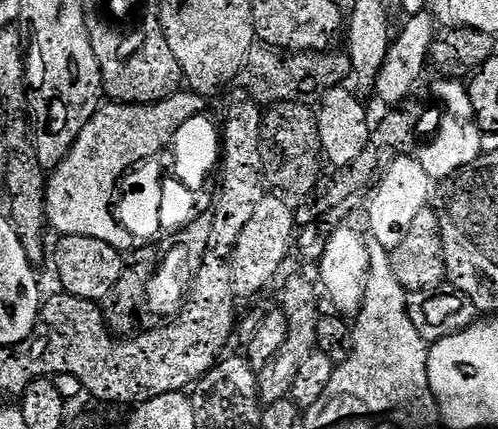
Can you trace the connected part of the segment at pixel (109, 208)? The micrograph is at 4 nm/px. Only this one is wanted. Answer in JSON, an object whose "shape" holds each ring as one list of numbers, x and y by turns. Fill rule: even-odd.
{"shape":[[180,92,150,106,116,101,100,105,81,136,77,136,67,159,50,171,45,191,48,227,59,236,89,236,104,241,119,253,129,253,137,239,121,225,113,209,120,179,132,167,161,155,163,149,166,151,181,124,202,115,207,104,208,99,201,94]]}

